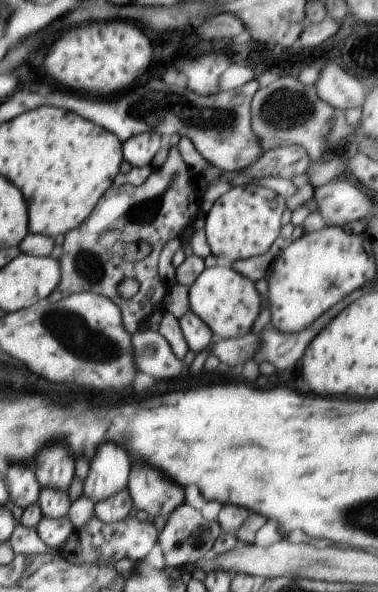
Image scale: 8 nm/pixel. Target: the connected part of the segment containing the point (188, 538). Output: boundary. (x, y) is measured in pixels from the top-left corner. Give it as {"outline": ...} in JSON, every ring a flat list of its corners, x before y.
{"outline":[[180,506,180,512,178,512,178,508,176,508,176,510,166,518,166,524,164,528,160,530,160,534,157,534,157,544,160,546,165,560,165,571,176,569,180,574,183,574,183,566,186,562,196,561,210,553,210,549,220,532,222,531,216,522,203,519,202,514,196,512,194,508,190,508,190,506]]}

